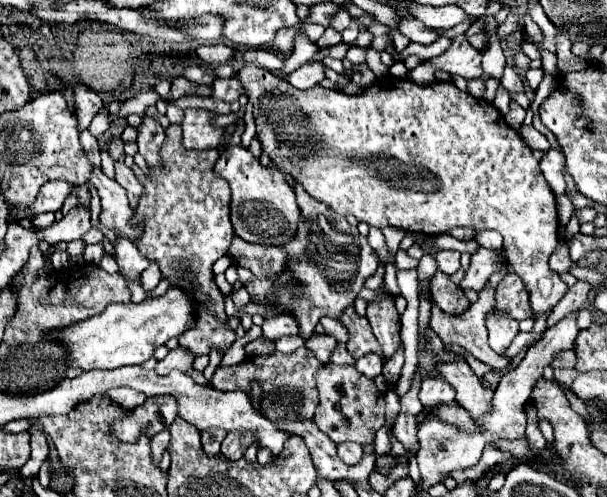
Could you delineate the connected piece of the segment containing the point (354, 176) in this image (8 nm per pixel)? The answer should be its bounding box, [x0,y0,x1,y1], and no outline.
[237,65,567,317]

